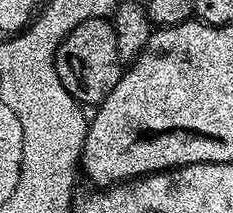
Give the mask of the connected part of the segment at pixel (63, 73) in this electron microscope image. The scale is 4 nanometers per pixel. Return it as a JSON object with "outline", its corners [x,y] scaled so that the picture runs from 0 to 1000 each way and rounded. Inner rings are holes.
{"outline":[[[433,75],[343,103],[343,122],[313,131],[258,197],[232,305],[240,347],[258,347],[258,385],[275,385],[275,423],[292,423],[318,469],[356,498],[433,488],[464,441],[481,441],[481,404],[515,385],[532,333],[524,277],[498,235],[485,108]]]}

